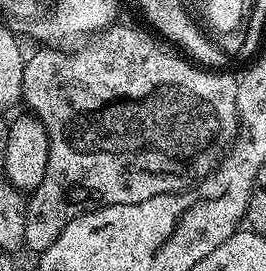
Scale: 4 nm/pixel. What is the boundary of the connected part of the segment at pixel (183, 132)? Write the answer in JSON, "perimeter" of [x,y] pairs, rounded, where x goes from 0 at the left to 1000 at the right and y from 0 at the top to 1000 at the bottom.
{"perimeter":[[[436,85],[387,111],[353,140],[346,181],[305,181],[289,196],[233,196],[222,173],[147,173],[132,199],[98,214],[86,244],[86,351],[83,369],[120,421],[143,432],[184,498],[184,616],[169,616],[169,661],[154,661],[154,690],[109,716],[102,749],[102,804],[94,808],[94,908],[120,919],[132,941],[169,930],[244,852],[244,838],[278,801],[346,771],[395,756],[481,756],[485,749],[545,749],[545,734],[602,727],[624,712],[684,712],[744,686],[767,661],[823,620],[842,579],[883,531],[906,472],[891,395],[895,295],[865,284],[853,262],[797,262],[752,251],[699,207],[647,188],[639,177],[594,166],[602,155],[549,103],[504,107],[492,92]]]}

